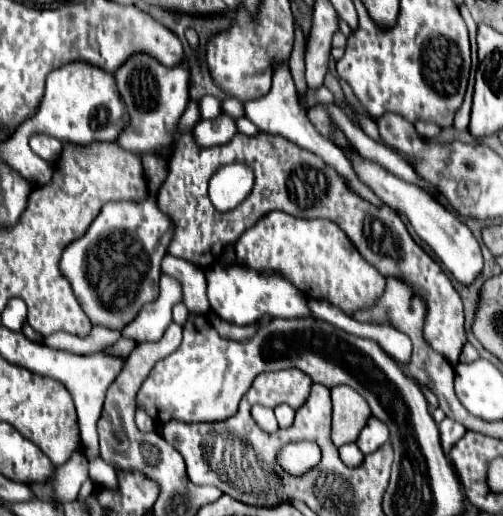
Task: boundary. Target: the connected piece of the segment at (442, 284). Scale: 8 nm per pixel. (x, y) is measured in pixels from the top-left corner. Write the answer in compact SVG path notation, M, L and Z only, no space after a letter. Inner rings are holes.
M186 131L178 139L178 147L168 159L168 165L170 173L158 191L158 205L176 223L176 239L168 247L170 255L186 259L200 269L208 269L208 265L216 263L216 259L222 255L226 243L236 243L246 229L250 229L270 211L280 209L304 219L330 219L342 227L360 255L384 277L402 279L414 289L414 295L418 295L426 307L422 331L424 341L452 365L458 363L460 349L466 343L464 313L462 301L448 275L410 237L406 225L392 207L372 205L358 197L354 191L350 191L346 179L338 175L334 167L326 165L318 155L298 147L296 143L290 143L290 139L282 135L270 133L258 133L254 137L236 133L228 143L206 149L198 147L192 139L192 133ZM226 163L242 163L250 167L254 171L254 187L246 201L242 201L234 211L222 213L212 205L208 197L208 181Z

